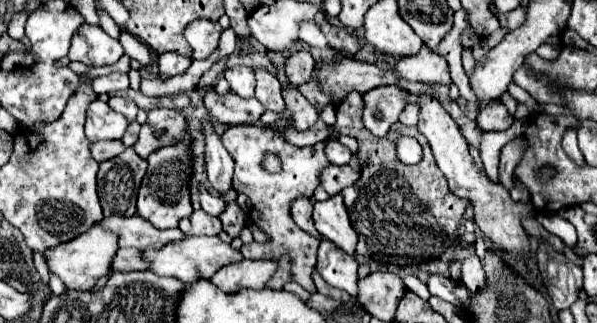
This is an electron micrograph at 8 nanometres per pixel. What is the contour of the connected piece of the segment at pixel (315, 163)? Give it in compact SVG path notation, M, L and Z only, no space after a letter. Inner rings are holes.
M231 125L221 135L223 147L229 151L229 155L235 161L235 173L233 173L233 187L239 193L245 193L251 201L249 217L251 221L267 235L267 243L249 243L241 247L243 257L247 259L277 259L279 269L275 275L267 281L269 289L283 289L287 281L295 281L301 287L305 287L309 293L315 293L313 285L313 269L317 259L317 247L319 241L307 233L303 233L295 221L291 221L291 201L295 197L311 197L315 187L319 185L317 177L329 161L325 161L325 143L315 143L315 147L295 147L283 141L277 133L273 133L265 125ZM257 151L275 151L281 157L281 173L265 173L257 161Z

